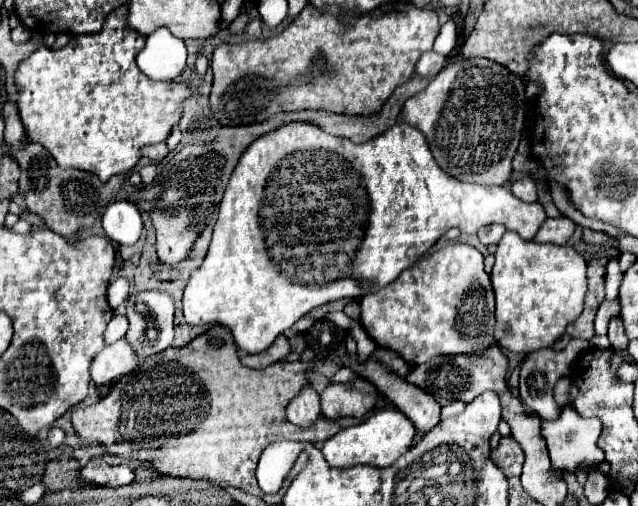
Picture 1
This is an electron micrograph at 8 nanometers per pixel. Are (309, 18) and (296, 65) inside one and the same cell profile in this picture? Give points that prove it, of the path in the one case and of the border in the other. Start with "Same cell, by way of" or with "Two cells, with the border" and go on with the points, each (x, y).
Same cell, by way of (314, 42)

